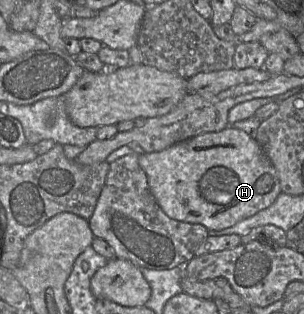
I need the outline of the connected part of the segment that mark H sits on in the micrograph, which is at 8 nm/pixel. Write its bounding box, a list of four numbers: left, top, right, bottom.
[138,125,282,230]

